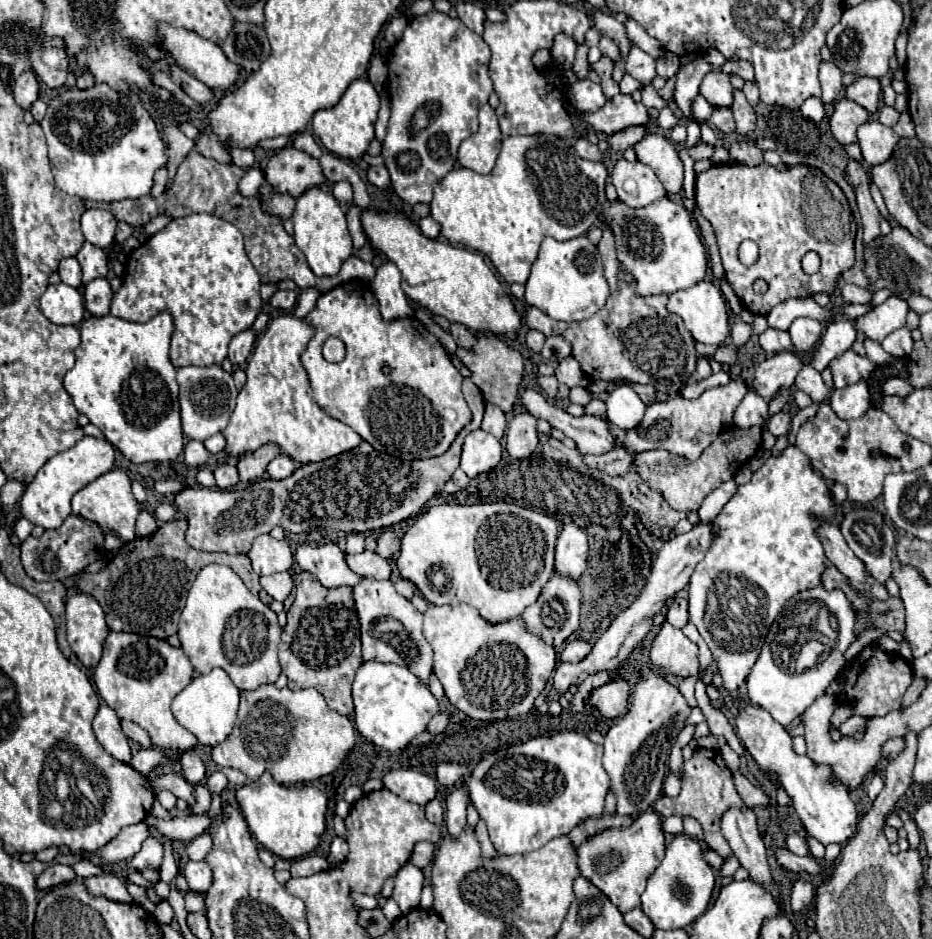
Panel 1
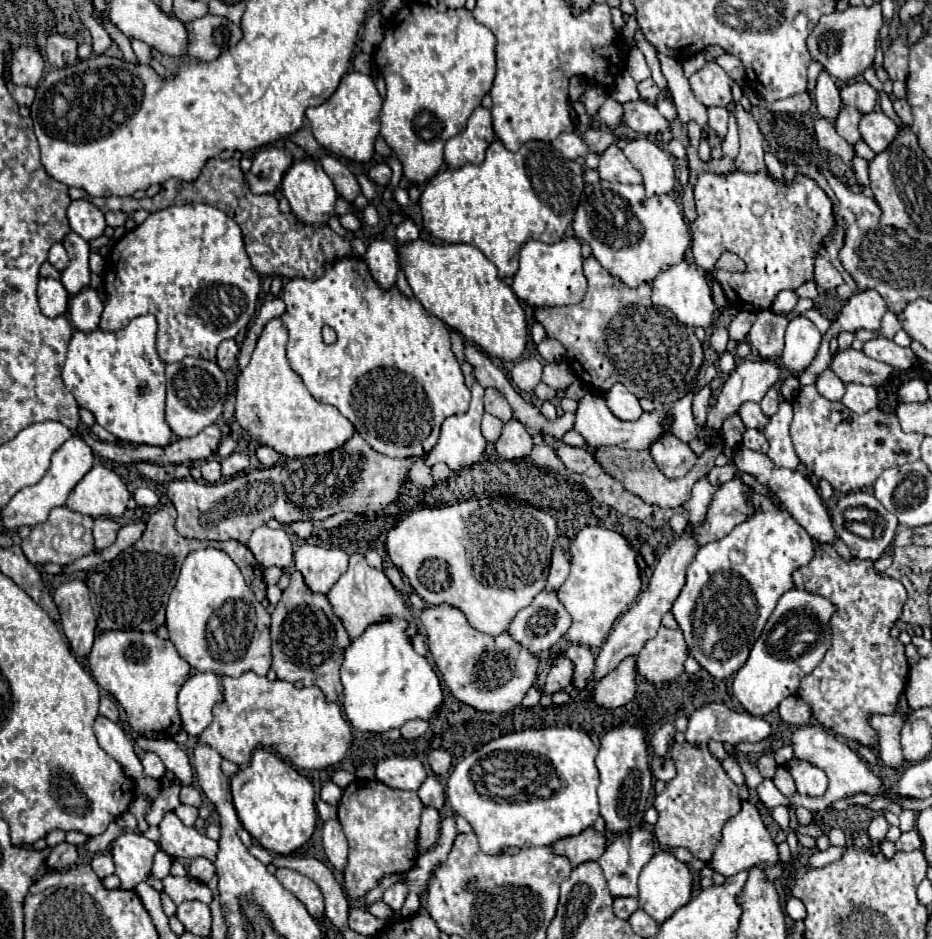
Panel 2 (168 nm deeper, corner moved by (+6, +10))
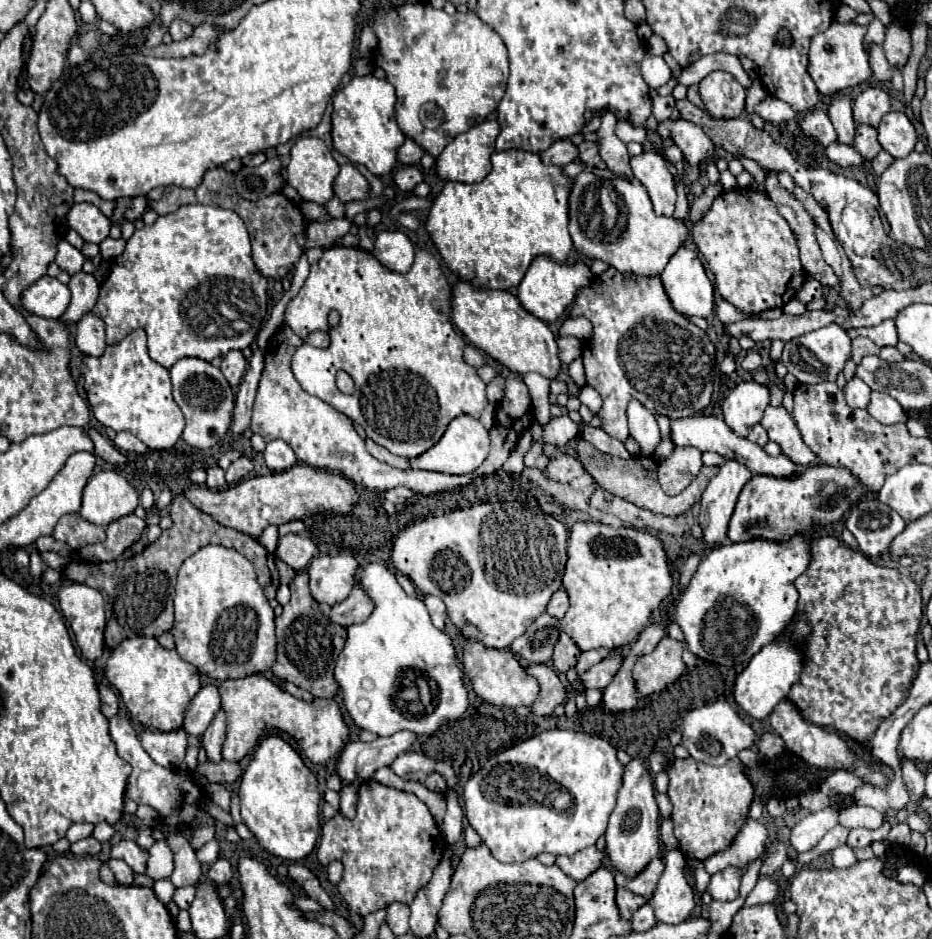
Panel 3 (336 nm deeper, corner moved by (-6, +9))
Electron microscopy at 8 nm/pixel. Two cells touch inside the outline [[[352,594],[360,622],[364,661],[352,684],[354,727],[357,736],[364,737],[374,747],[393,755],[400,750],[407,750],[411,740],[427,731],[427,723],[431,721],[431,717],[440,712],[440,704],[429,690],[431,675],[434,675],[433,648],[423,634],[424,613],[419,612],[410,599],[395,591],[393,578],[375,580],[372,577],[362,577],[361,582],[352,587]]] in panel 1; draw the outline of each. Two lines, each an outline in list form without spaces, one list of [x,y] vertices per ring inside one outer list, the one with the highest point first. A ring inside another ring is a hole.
[[[362,577],[359,584],[352,587],[354,604],[360,622],[363,661],[380,661],[407,668],[417,680],[429,687],[433,673],[433,648],[423,634],[424,613],[419,612],[410,599],[395,591],[393,578],[375,580]]]
[[[364,661],[352,684],[354,700],[353,723],[357,736],[390,755],[407,750],[409,743],[427,731],[431,717],[440,712],[438,701],[429,687],[421,684],[407,668],[380,661]]]

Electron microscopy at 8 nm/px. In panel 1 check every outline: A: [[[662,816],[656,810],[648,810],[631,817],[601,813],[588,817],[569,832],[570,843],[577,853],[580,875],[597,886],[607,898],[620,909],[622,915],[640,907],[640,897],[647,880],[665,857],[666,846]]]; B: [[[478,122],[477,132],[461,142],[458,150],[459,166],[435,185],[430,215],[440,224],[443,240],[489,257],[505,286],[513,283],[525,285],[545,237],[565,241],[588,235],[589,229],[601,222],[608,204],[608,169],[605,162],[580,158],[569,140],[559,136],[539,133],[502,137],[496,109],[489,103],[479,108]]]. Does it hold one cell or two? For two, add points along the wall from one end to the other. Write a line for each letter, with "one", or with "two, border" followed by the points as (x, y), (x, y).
A: two, border (634, 817), (633, 821), (628, 825), (608, 827), (589, 835), (576, 849)
B: two, border (502, 137), (498, 156), (489, 173), (479, 173), (469, 167), (459, 166)

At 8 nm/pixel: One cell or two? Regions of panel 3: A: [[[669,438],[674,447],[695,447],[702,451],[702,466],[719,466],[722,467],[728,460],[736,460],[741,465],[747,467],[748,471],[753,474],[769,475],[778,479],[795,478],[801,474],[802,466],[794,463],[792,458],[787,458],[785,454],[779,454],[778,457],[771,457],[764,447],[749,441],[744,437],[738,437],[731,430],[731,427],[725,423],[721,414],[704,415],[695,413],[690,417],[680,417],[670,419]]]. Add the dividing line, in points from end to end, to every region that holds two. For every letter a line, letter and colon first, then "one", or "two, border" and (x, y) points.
A: two, border (702, 452), (718, 452), (727, 460)

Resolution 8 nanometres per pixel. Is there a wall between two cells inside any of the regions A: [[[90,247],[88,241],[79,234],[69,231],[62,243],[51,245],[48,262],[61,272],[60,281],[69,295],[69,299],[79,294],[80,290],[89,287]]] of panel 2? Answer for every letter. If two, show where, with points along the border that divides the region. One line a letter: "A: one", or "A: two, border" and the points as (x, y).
A: two, border (62, 243), (69, 260), (61, 272)

